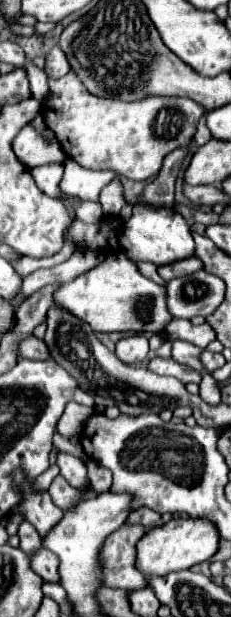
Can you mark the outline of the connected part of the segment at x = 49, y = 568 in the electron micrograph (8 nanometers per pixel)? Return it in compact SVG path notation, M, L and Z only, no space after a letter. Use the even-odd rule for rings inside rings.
M41 547L41 549L33 551L29 555L29 559L31 559L31 569L39 577L43 577L43 581L59 581L59 573L57 573L59 561L57 561L57 557L51 551Z

